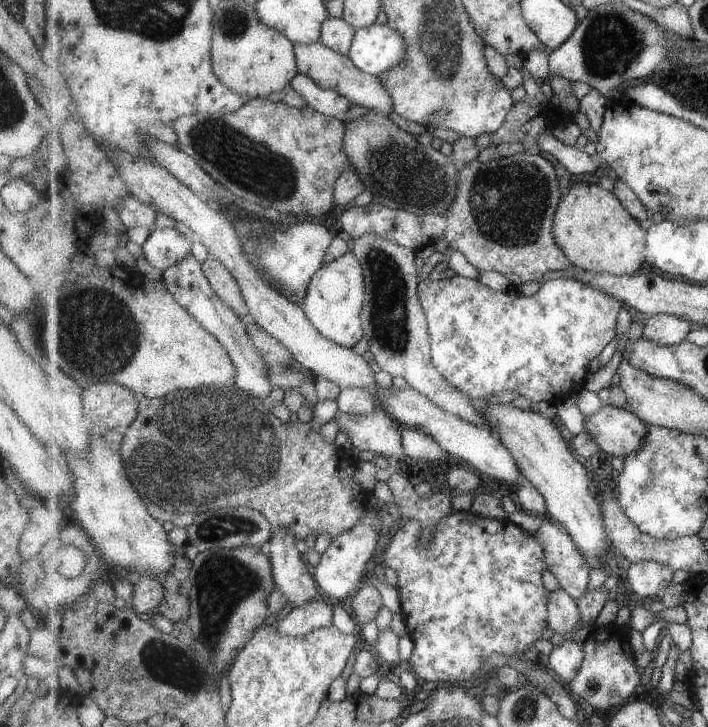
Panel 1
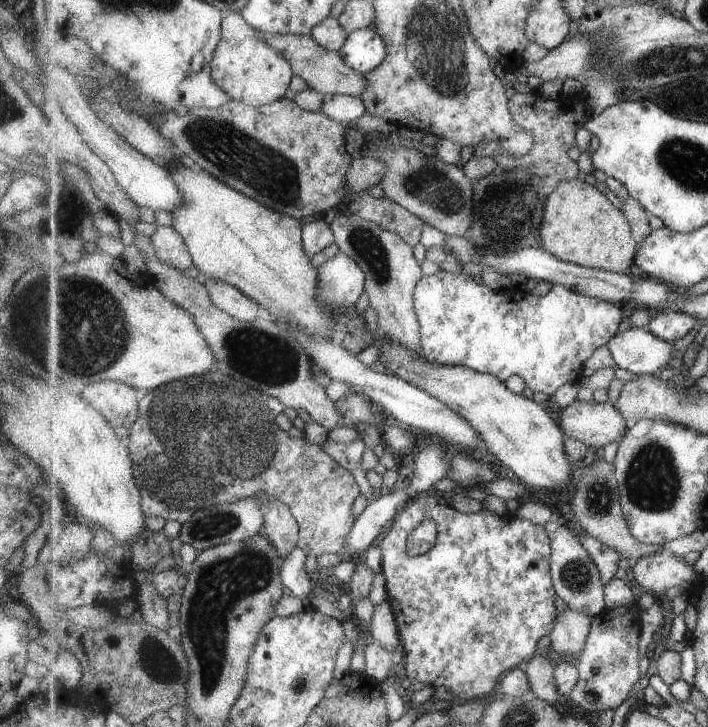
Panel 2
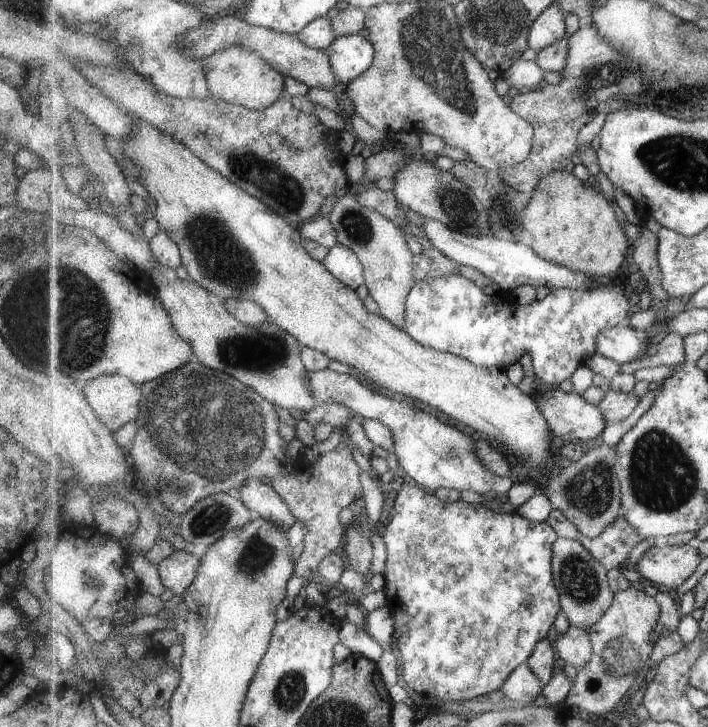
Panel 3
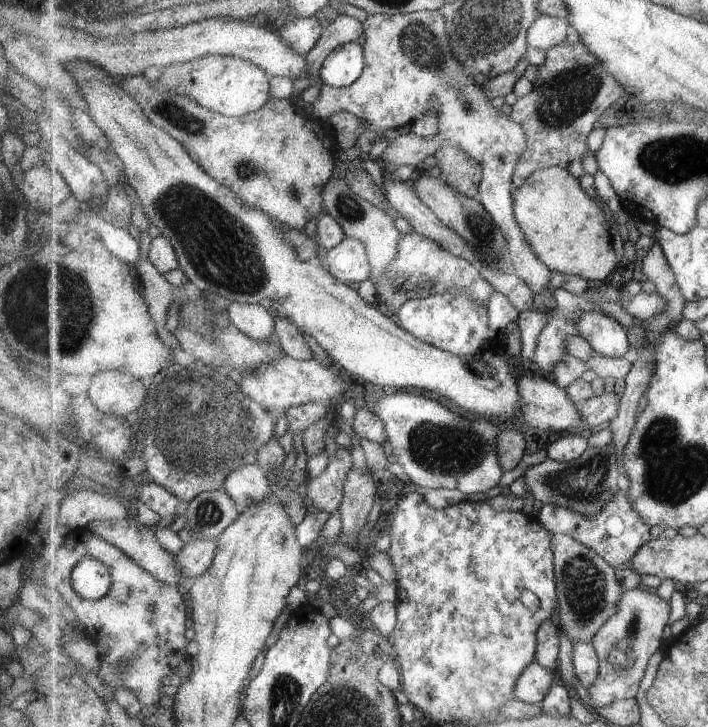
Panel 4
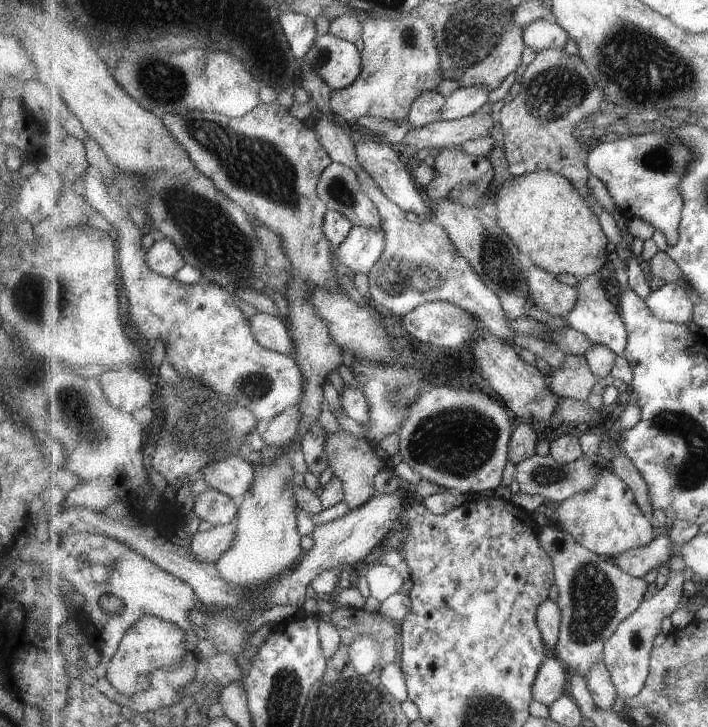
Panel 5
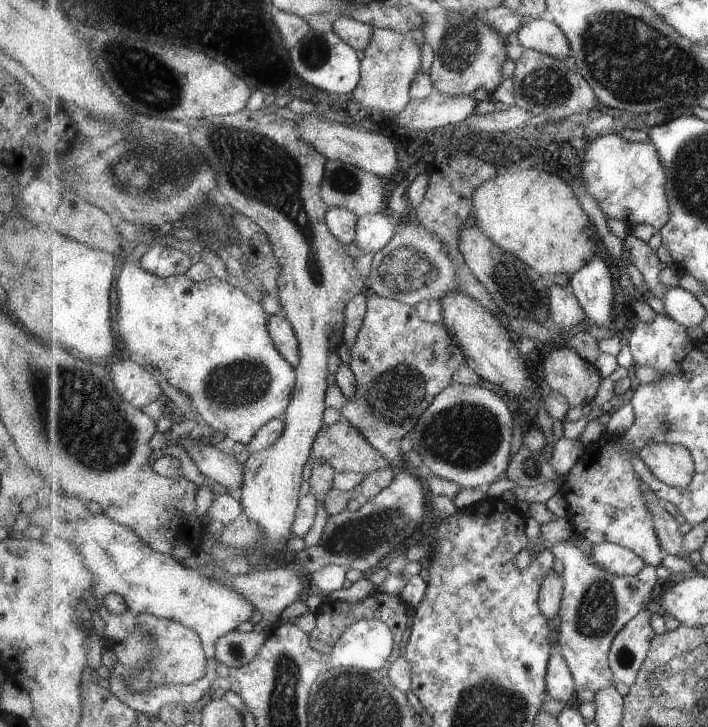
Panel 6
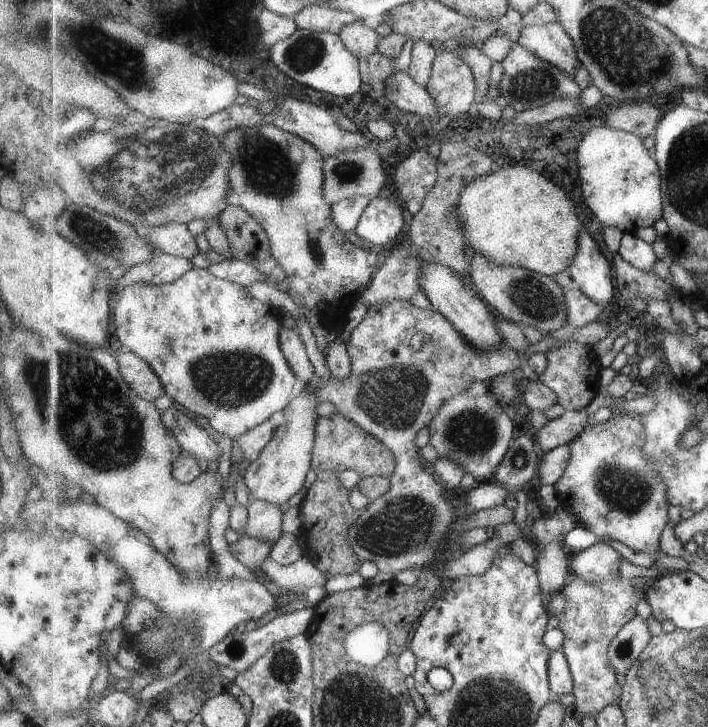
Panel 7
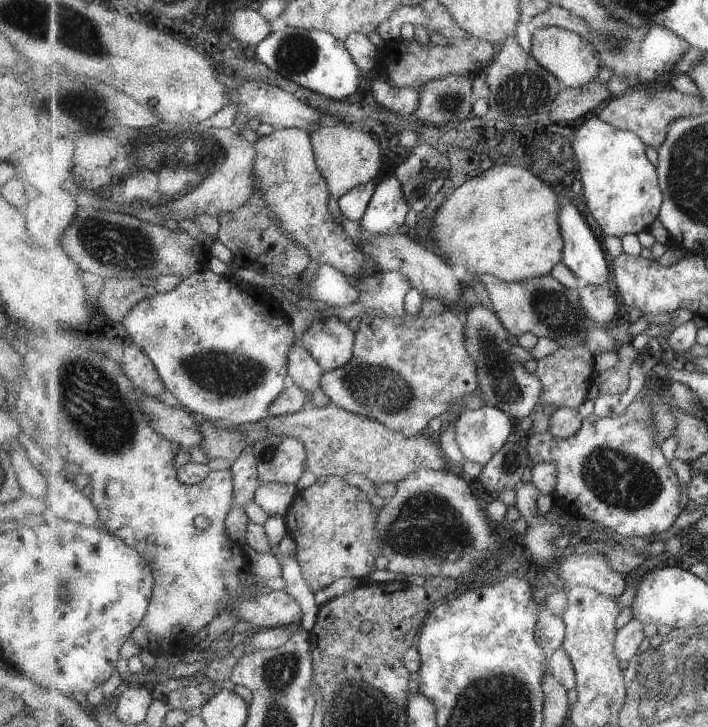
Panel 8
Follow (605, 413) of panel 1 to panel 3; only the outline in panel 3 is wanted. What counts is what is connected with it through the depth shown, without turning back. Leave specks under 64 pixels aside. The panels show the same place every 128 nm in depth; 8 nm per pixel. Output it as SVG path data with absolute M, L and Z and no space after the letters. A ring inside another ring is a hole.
M540 386L537 392L539 392L537 404L540 405L543 416L549 421L551 434L559 436L564 442L593 441L607 428L608 420L605 420L604 412L601 412L599 405L589 404L580 393L568 393L561 388L548 386Z

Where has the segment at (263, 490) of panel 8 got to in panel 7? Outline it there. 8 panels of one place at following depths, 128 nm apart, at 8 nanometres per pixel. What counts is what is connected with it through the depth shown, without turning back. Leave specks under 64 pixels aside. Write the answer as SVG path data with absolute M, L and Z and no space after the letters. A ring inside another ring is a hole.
M252 500L248 505L249 524L245 534L251 538L261 538L263 542L277 544L285 532L283 532L283 512L279 506L263 502L263 500Z

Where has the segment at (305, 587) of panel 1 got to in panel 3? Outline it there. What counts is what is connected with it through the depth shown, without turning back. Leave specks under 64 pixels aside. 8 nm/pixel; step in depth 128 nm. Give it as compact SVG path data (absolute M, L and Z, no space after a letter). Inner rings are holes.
M259 478L247 480L239 490L239 498L249 510L258 511L262 518L273 520L273 524L279 524L287 531L298 520L287 502L274 489L274 485L264 484Z

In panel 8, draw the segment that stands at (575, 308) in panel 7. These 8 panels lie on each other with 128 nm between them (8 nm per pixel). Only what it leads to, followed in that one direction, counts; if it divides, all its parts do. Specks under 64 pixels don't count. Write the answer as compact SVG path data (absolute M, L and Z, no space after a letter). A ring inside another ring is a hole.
M581 283L579 288L581 296L581 308L585 308L585 314L597 325L611 324L619 312L619 299L615 292L605 284Z

